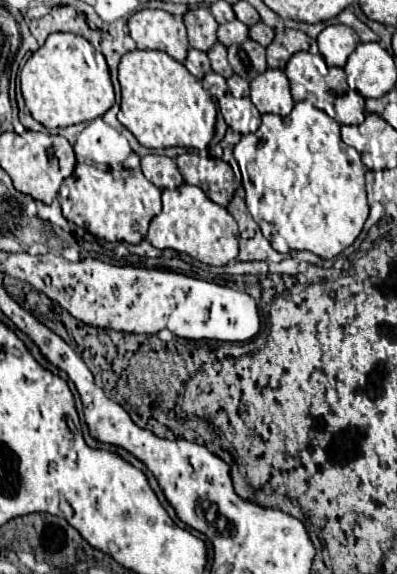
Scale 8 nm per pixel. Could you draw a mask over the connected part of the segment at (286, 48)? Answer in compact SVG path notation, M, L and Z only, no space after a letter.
M282 30L268 46L268 68L284 70L292 54L310 48L310 38L300 30Z

